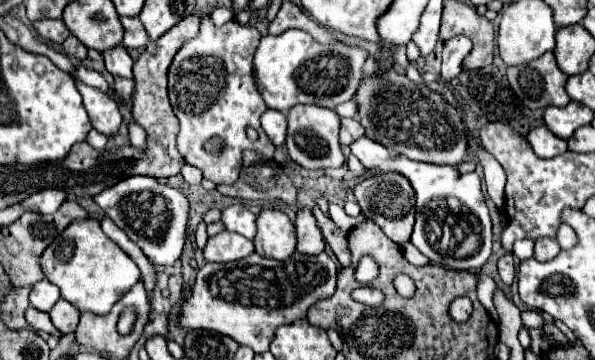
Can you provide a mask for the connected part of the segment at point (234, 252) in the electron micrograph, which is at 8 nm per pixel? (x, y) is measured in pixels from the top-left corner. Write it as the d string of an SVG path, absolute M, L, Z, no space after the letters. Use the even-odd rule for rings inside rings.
M225 229L225 231L217 233L215 237L209 237L209 241L207 241L205 249L203 249L203 257L207 261L229 263L229 261L243 259L243 257L251 255L253 251L255 251L253 241Z

